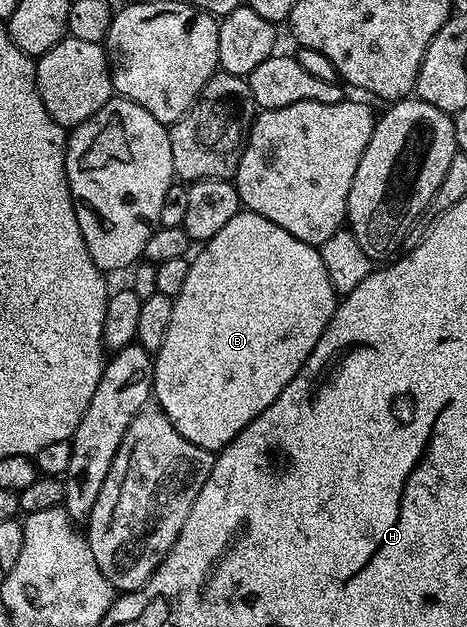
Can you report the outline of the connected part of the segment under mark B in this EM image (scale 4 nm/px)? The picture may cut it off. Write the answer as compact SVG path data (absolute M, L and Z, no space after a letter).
M239 211L209 241L200 246L201 254L189 261L187 279L183 282L183 291L173 298L173 310L171 311L171 323L167 327L167 335L163 343L155 351L155 360L151 365L151 393L155 398L165 418L169 420L175 431L185 441L196 445L202 451L220 451L229 442L238 437L249 424L257 418L263 410L291 383L291 379L301 370L301 365L309 358L309 353L315 347L315 343L323 335L323 331L329 325L333 312L339 304L338 294L333 291L333 284L327 275L327 267L323 267L323 259L318 250L306 241L295 239L283 227L271 223L258 213Z

